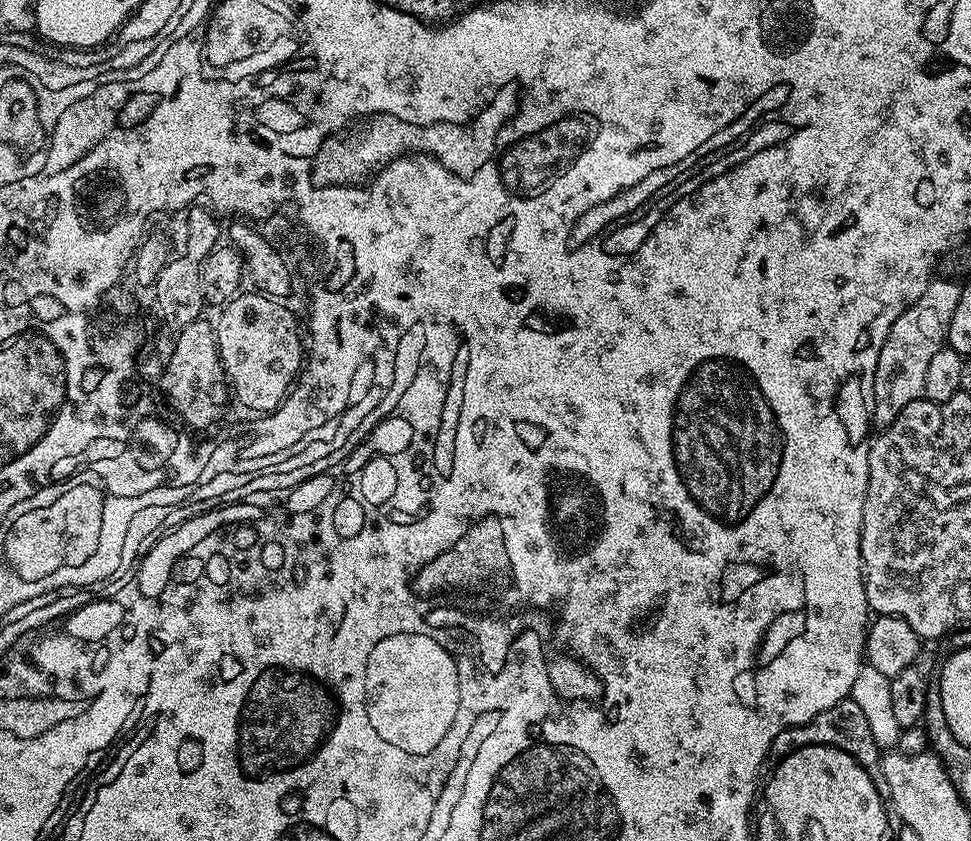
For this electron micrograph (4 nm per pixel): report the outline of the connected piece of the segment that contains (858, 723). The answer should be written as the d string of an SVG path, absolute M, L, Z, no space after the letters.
M852 699L843 700L838 705L830 707L807 724L780 731L776 739L772 740L771 753L773 755L778 754L777 757L783 758L796 751L797 748L804 748L806 745L812 744L834 745L844 753L850 754L872 776L875 788L880 794L888 795L889 786L886 783L885 775L880 770L881 749L874 742L870 722L863 716L863 711Z

